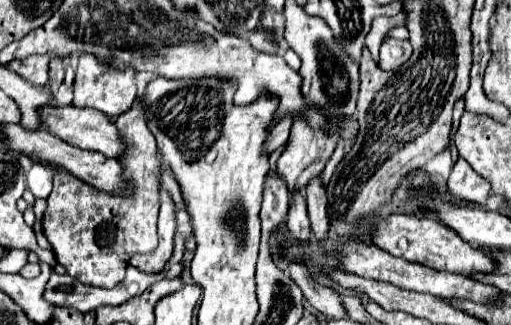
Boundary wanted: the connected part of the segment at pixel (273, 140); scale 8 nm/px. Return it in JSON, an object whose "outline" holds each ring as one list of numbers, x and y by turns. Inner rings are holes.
{"outline":[[285,119,285,121,277,123,277,125,275,125,275,129,271,129,271,133,269,133,267,141,265,141,265,153,267,153,267,155,271,155,275,149,279,149,279,147,283,147,283,145,287,143,291,123,293,123,293,121]]}

